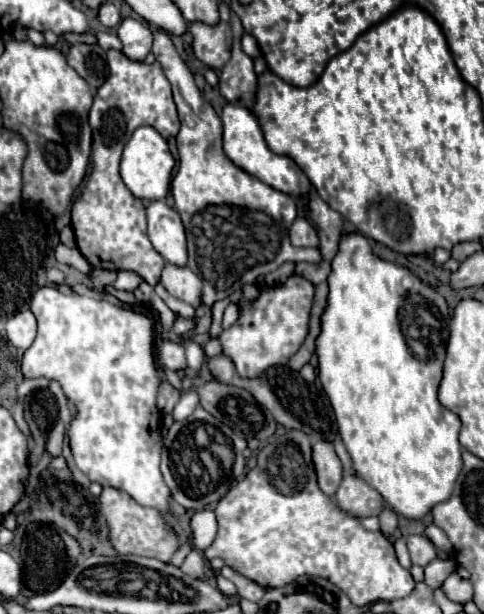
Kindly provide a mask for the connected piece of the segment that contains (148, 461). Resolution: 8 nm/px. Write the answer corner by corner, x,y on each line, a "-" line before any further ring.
42,287
34,293
32,297
32,313
38,319
38,337
34,339
32,347
26,349
24,353
24,361
22,361
22,373
26,379
32,377
46,377
46,379
56,379
66,397
76,405
76,417
70,421
68,427
68,439
70,439
70,449
76,461
76,467
90,479
100,483
102,487
114,487
114,489
122,489
126,491
134,501
138,501
140,505
146,507
154,507
160,513
168,513
170,511
170,489
164,483
162,471
160,471
160,455
162,455
162,433
160,433
160,411
156,407
156,391
160,385
160,375
154,367
154,353
152,353
152,319
146,317
140,311
134,311
130,307
116,307
108,301
96,301
92,297
82,297
82,295
62,295
56,287

